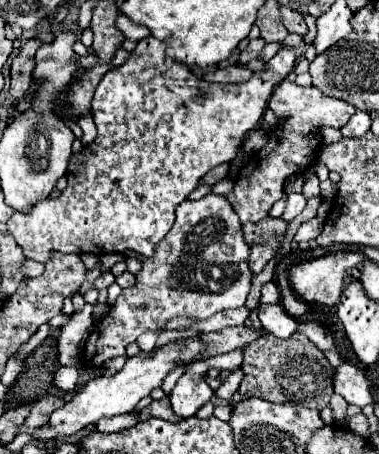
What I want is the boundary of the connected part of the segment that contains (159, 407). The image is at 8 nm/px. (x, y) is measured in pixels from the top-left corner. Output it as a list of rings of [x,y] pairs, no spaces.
[[[164,397],[162,401],[152,401],[152,413],[154,413],[156,417],[160,417],[160,419],[166,419],[166,421],[172,421],[172,417],[176,417],[174,411],[170,409],[168,397]]]

